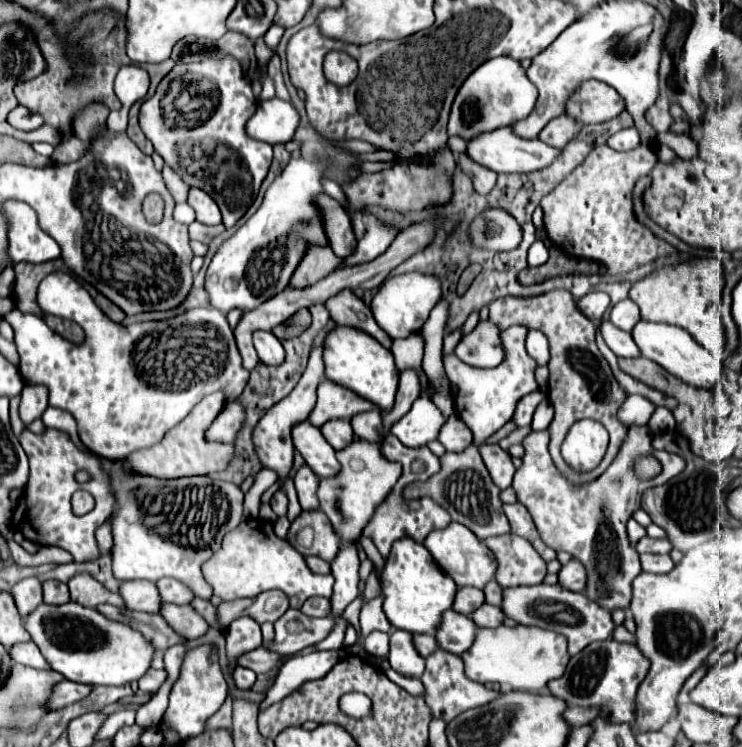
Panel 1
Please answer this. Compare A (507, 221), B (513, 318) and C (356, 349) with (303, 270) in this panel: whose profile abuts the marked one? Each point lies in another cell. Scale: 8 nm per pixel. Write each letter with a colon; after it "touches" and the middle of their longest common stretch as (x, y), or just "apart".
A: apart
B: apart
C: apart

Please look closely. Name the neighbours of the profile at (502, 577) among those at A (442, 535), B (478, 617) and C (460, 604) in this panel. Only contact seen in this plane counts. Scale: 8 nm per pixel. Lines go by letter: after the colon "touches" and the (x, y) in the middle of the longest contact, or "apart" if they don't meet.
A: touches (491, 554)
B: apart
C: apart

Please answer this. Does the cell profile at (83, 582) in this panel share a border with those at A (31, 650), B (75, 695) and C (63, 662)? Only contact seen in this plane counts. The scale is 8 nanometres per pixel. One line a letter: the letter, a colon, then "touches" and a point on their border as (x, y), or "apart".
A: apart
B: apart
C: touches (83, 605)

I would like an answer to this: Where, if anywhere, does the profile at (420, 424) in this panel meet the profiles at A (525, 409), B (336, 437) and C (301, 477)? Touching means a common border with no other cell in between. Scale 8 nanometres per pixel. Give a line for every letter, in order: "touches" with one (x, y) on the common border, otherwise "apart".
A: apart
B: apart
C: apart

